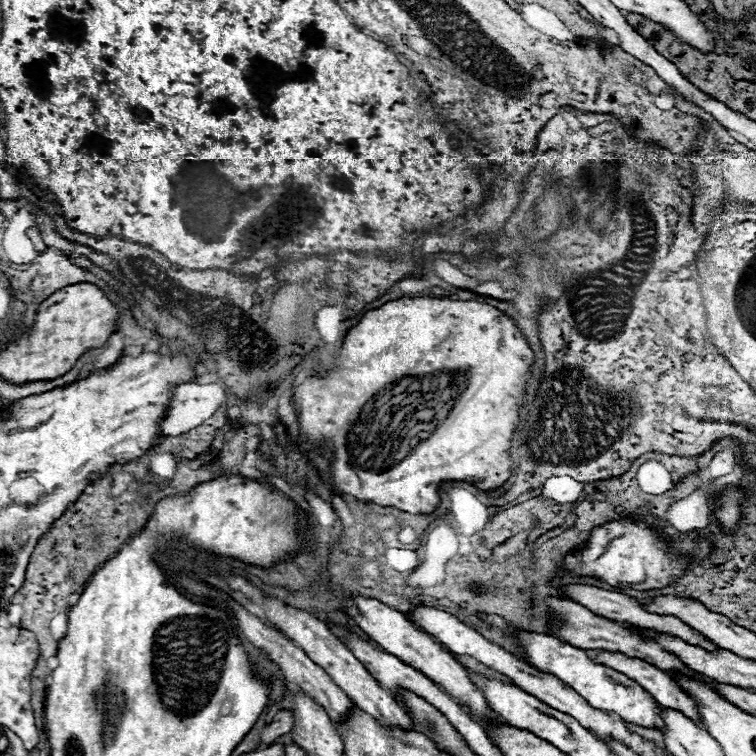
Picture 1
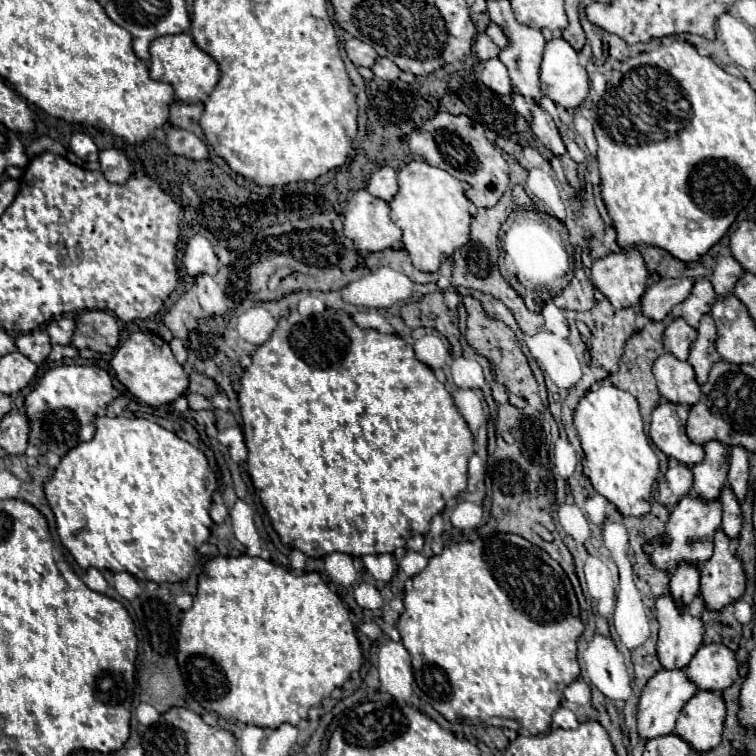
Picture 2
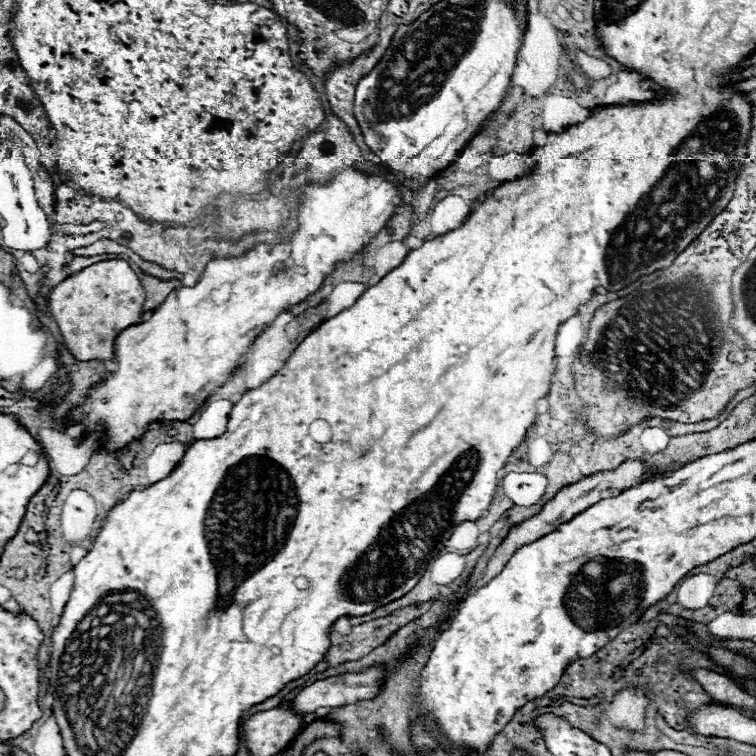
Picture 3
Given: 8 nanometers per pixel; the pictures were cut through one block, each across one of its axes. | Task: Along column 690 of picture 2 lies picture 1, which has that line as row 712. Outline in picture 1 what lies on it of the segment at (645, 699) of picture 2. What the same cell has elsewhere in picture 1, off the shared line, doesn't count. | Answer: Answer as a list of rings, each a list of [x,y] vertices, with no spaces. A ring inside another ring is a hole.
[[[598,650],[594,656],[594,662],[606,664],[608,668],[614,668],[630,676],[630,680],[638,682],[646,692],[650,692],[660,706],[678,710],[684,716],[692,718],[696,724],[702,722],[698,718],[698,708],[694,700],[678,686],[674,678],[670,678],[666,672],[662,672],[654,664],[648,664],[646,660],[640,660],[640,658],[630,658],[622,652],[610,652],[610,650]]]

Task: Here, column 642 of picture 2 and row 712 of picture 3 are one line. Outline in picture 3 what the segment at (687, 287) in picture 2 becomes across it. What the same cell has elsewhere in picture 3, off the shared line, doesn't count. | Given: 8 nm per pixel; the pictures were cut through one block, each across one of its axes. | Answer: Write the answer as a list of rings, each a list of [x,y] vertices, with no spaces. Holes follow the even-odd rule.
[[[370,668],[360,674],[340,674],[326,680],[318,680],[306,686],[292,702],[296,714],[312,714],[318,708],[338,708],[366,700],[378,694],[382,680],[382,668]]]

